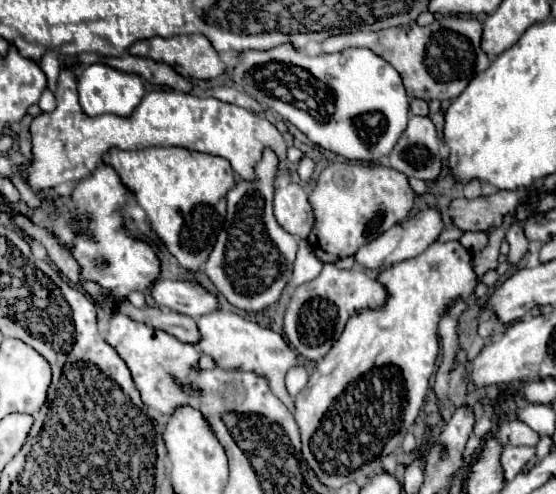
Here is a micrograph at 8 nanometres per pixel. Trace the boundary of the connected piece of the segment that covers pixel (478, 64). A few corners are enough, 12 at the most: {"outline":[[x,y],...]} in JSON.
{"outline":[[472,17],[332,35],[368,47],[408,97],[458,97],[490,65]]}

